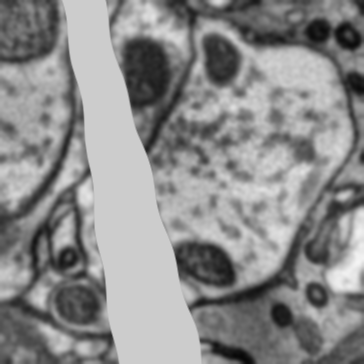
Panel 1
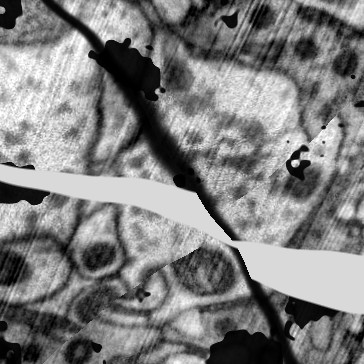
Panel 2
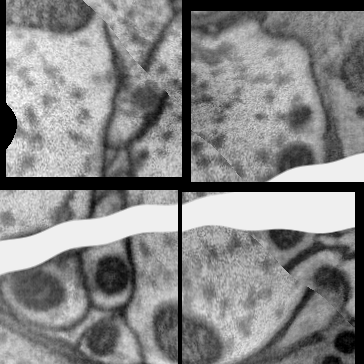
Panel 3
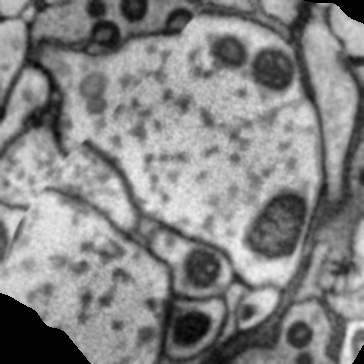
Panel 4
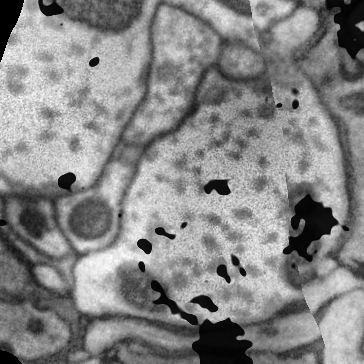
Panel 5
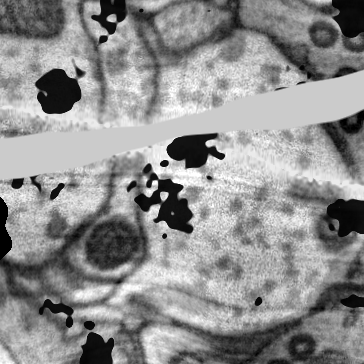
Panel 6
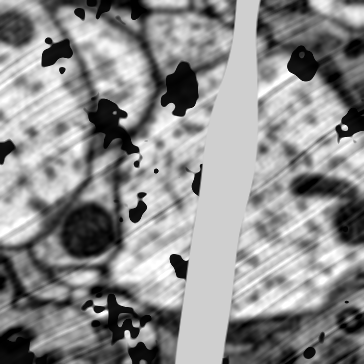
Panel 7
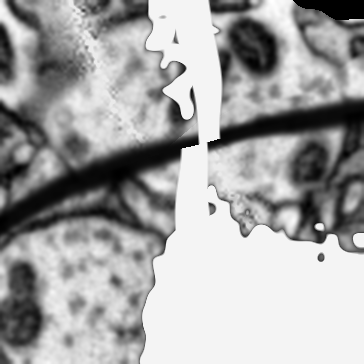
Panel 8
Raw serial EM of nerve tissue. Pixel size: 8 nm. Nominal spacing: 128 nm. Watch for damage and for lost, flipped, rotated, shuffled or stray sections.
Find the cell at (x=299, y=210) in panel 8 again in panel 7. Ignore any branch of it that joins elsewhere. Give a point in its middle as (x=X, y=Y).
(x=76, y=278)

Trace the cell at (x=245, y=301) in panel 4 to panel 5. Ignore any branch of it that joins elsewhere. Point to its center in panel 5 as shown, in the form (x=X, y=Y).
(x=47, y=276)

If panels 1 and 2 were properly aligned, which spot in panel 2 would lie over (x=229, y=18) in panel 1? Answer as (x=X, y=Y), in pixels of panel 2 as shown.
(x=184, y=33)

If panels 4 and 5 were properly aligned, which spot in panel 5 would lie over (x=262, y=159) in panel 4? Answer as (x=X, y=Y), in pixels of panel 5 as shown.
(x=207, y=265)

